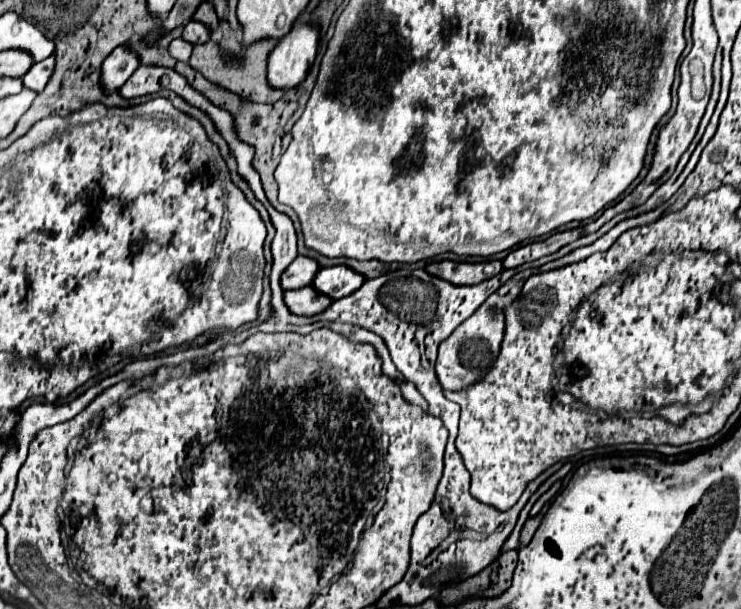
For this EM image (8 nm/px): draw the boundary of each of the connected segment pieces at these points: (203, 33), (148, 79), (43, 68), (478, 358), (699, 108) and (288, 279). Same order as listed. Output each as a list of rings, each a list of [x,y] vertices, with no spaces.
[[[189,20],[185,24],[185,30],[183,30],[183,40],[191,42],[191,44],[203,44],[211,38],[211,30],[201,24],[201,22],[195,22],[195,20]]]
[[[143,64],[143,66],[139,66],[133,72],[133,76],[123,84],[121,94],[125,98],[133,98],[133,96],[151,94],[151,92],[155,92],[159,88],[169,88],[169,90],[177,92],[179,96],[183,96],[191,104],[195,104],[195,98],[203,98],[205,96],[203,92],[193,88],[183,74],[179,74],[173,68],[157,66],[157,64]]]
[[[51,54],[51,58],[45,58],[43,62],[35,62],[35,66],[31,66],[31,70],[23,76],[23,84],[35,92],[43,92],[53,70],[55,70],[55,54]]]
[[[477,310],[461,326],[457,326],[453,334],[439,344],[435,370],[441,386],[445,390],[465,390],[467,386],[473,386],[479,378],[483,378],[483,374],[487,374],[487,370],[495,364],[495,358],[499,356],[503,330],[505,330],[503,310]]]
[[[705,56],[705,66],[703,66],[703,74],[705,74],[705,96],[703,98],[693,98],[691,94],[691,74],[689,74],[689,66],[683,66],[681,64],[681,86],[679,86],[679,104],[677,104],[677,112],[675,116],[667,122],[667,126],[661,128],[659,132],[659,140],[657,140],[657,152],[655,152],[655,160],[651,164],[651,170],[649,174],[643,178],[643,182],[631,192],[627,194],[619,204],[617,204],[617,212],[623,212],[623,210],[629,210],[629,208],[635,208],[635,206],[641,206],[673,172],[675,172],[675,166],[681,158],[679,150],[683,150],[683,146],[689,146],[695,132],[697,132],[697,126],[703,118],[703,112],[705,112],[705,106],[709,102],[709,94],[711,94],[711,84],[713,84],[713,78],[711,78],[711,66],[713,66],[713,56]]]
[[[297,256],[295,262],[283,272],[281,276],[281,286],[283,290],[297,290],[303,286],[311,284],[311,278],[319,272],[319,264],[313,258],[307,256]]]

